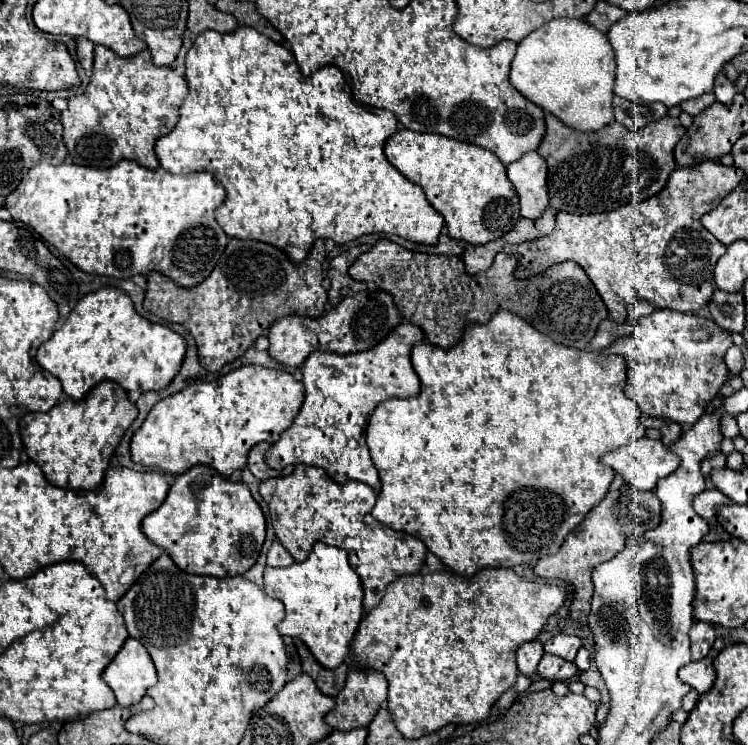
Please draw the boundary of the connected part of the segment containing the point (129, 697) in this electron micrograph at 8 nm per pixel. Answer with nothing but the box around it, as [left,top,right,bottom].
[102,637,156,705]

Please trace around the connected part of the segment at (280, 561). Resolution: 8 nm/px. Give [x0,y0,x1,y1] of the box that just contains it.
[268,541,294,567]

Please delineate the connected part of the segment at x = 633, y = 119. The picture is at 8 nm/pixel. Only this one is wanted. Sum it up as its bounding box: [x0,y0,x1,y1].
[614,97,668,133]

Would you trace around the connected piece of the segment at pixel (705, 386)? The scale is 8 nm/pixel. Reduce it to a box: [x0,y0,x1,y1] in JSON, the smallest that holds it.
[602,309,732,427]

